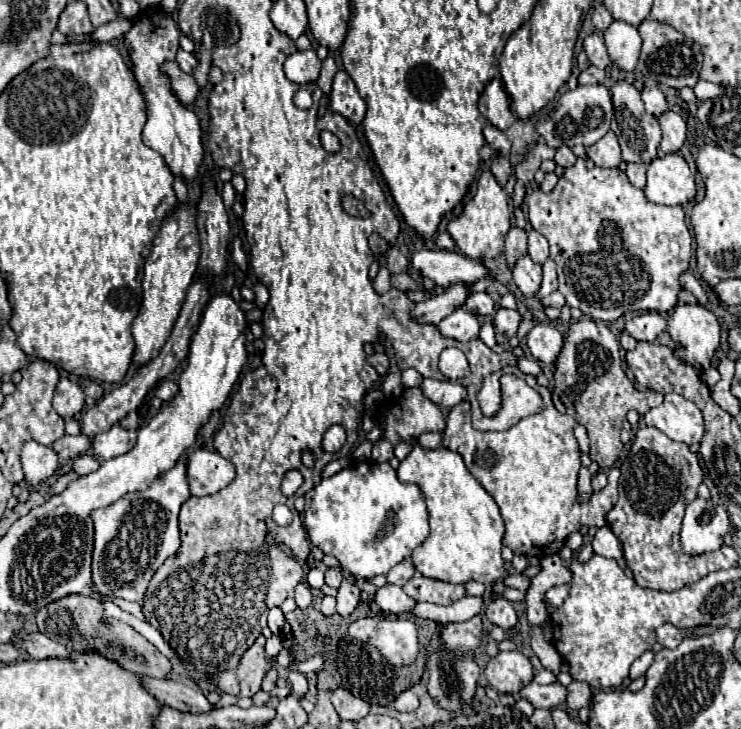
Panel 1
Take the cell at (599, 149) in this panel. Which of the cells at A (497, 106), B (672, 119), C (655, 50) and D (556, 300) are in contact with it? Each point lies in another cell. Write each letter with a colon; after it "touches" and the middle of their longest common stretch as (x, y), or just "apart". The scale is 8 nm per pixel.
A: apart
B: apart
C: apart
D: apart

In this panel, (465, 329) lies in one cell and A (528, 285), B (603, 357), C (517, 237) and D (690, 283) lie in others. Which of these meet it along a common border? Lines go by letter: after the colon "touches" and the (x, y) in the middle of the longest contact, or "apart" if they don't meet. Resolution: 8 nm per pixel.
A: apart
B: apart
C: apart
D: apart

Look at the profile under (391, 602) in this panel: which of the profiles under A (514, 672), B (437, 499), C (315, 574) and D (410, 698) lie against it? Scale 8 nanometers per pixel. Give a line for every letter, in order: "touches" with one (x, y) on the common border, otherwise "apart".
A: apart
B: apart
C: apart
D: apart

